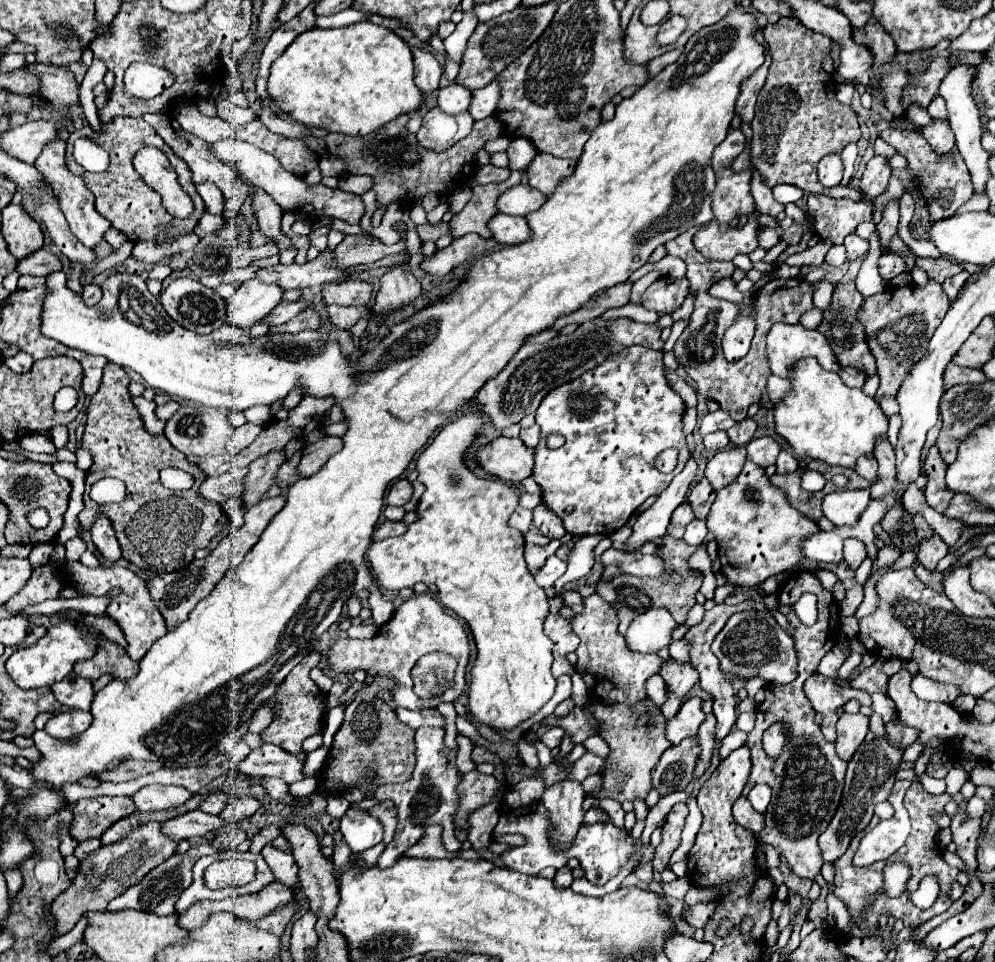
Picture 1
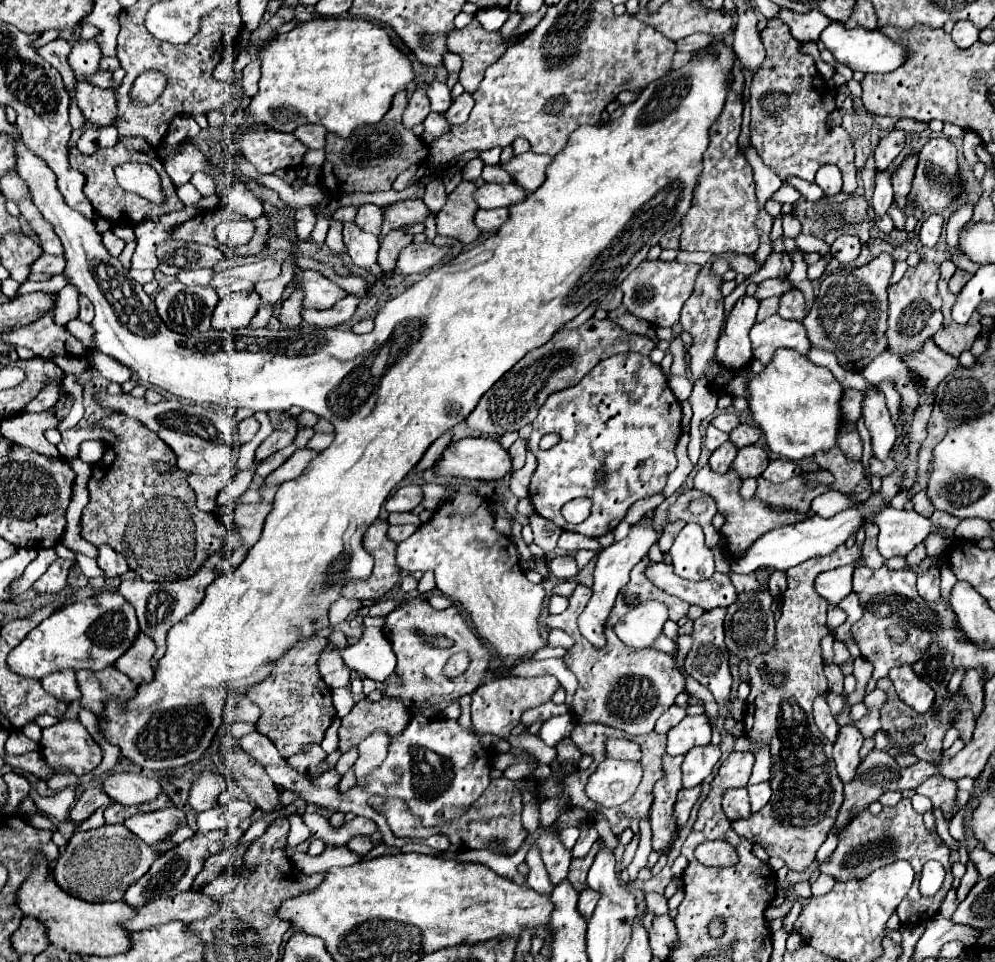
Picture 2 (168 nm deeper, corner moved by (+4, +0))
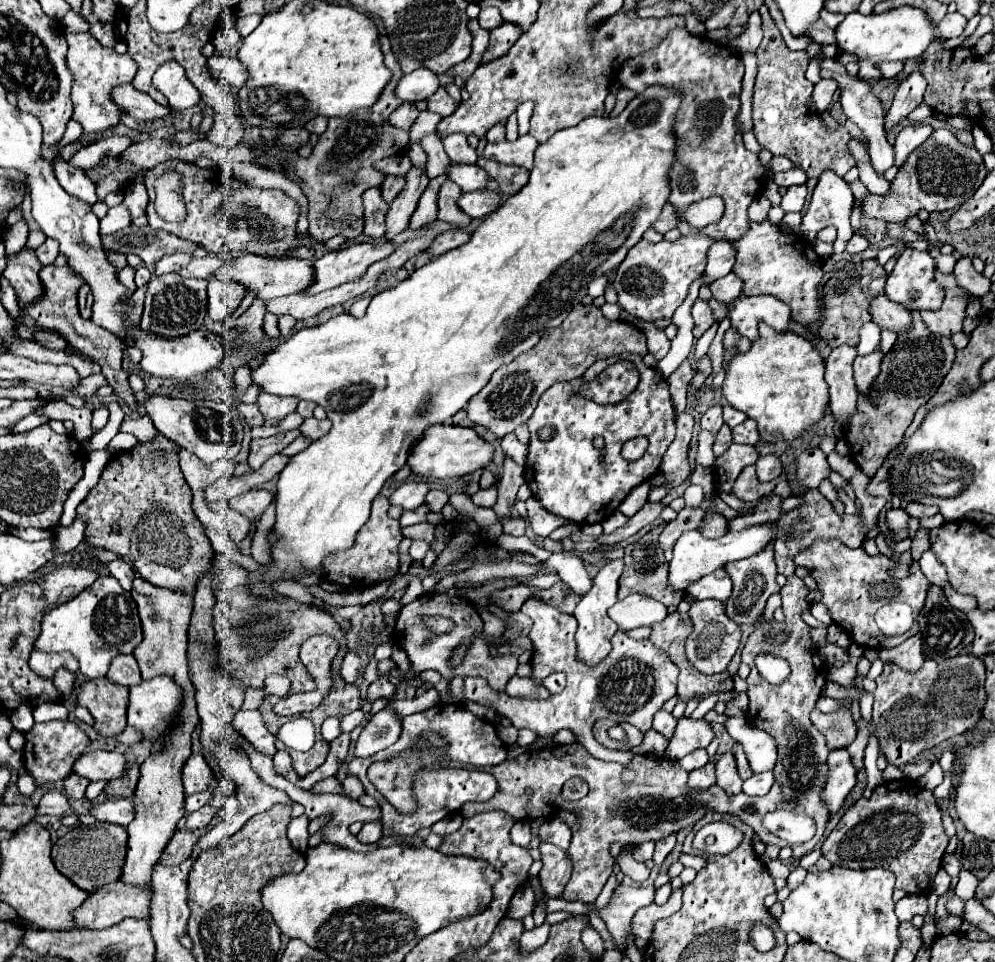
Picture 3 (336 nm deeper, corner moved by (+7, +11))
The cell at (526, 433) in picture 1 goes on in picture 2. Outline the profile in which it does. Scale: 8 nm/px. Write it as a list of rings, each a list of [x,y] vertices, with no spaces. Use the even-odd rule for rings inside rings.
[[[517,439],[515,443],[513,443],[513,447],[509,449],[509,455],[511,455],[511,471],[517,471],[517,469],[521,469],[523,465],[525,465],[525,453],[527,453],[527,445],[525,445],[525,441],[523,439]]]

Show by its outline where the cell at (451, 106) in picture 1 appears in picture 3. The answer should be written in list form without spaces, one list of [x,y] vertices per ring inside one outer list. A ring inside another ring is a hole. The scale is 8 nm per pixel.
[[[418,68],[410,74],[406,74],[398,86],[396,86],[396,96],[400,100],[426,100],[440,88],[438,74],[428,72],[426,68]]]

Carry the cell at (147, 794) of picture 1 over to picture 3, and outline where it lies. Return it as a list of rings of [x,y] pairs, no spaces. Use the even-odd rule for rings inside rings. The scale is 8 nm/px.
[[[86,752],[74,762],[74,772],[88,780],[118,780],[126,772],[126,756],[120,752]]]

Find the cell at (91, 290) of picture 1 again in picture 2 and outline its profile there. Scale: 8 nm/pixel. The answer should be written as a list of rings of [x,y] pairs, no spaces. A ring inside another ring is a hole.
[[[85,295],[79,297],[79,319],[83,323],[91,323],[93,321],[93,305],[91,305],[91,301],[87,301]]]

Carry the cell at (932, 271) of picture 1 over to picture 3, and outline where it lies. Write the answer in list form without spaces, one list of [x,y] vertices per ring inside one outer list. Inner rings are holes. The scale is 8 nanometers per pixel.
[[[936,270],[934,278],[946,290],[944,304],[942,304],[940,310],[936,310],[936,312],[924,310],[924,312],[920,312],[920,316],[922,316],[924,324],[926,324],[926,328],[930,330],[930,334],[952,338],[954,334],[962,332],[968,294],[964,290],[960,290],[960,286],[956,284],[952,274],[942,274],[940,270]]]

